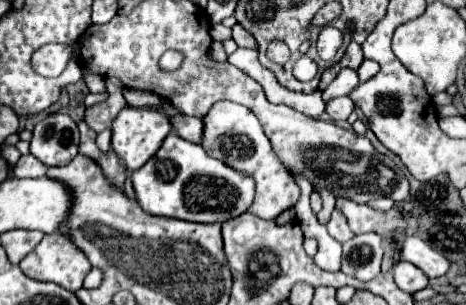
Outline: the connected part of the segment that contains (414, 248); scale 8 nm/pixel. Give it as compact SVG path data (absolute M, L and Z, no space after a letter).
M406 238L402 242L400 256L402 260L408 260L418 266L428 278L440 278L450 270L450 260L420 238Z

